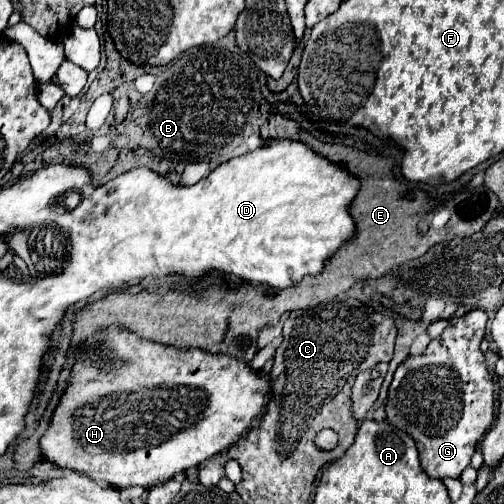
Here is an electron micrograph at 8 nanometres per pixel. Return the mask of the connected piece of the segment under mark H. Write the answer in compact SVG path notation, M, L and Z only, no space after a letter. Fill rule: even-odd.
M111 324L77 348L69 384L51 414L39 448L47 462L85 474L95 482L105 482L119 490L131 486L153 488L235 444L257 414L263 412L267 396L267 380L259 372L251 372L243 360L211 356L199 348L163 346Z

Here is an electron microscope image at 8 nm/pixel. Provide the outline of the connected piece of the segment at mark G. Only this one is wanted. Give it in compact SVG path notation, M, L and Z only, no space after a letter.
M471 310L461 318L451 318L449 326L443 330L441 336L429 342L423 354L409 356L399 370L393 376L393 382L389 386L389 402L387 402L387 420L395 424L397 428L405 430L413 436L419 460L423 470L431 478L459 478L461 472L469 466L471 456L475 452L477 440L491 428L495 418L495 398L493 398L493 378L487 370L483 352L479 348L487 326L487 314L485 310Z

